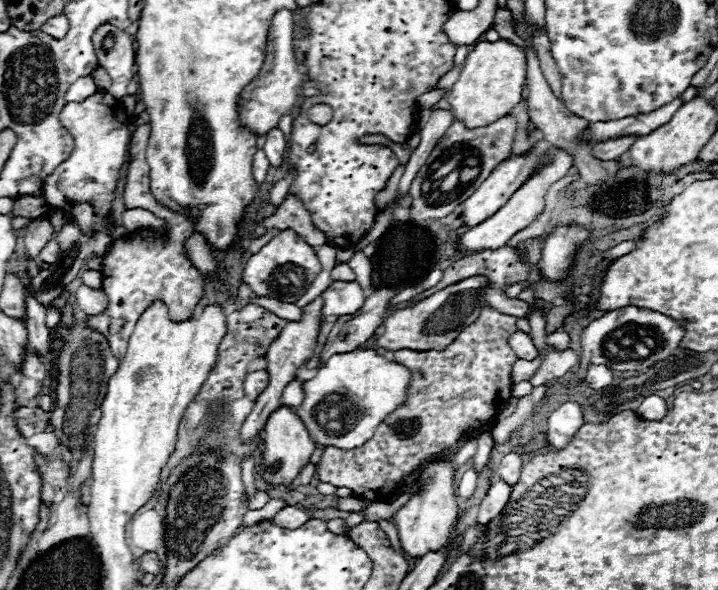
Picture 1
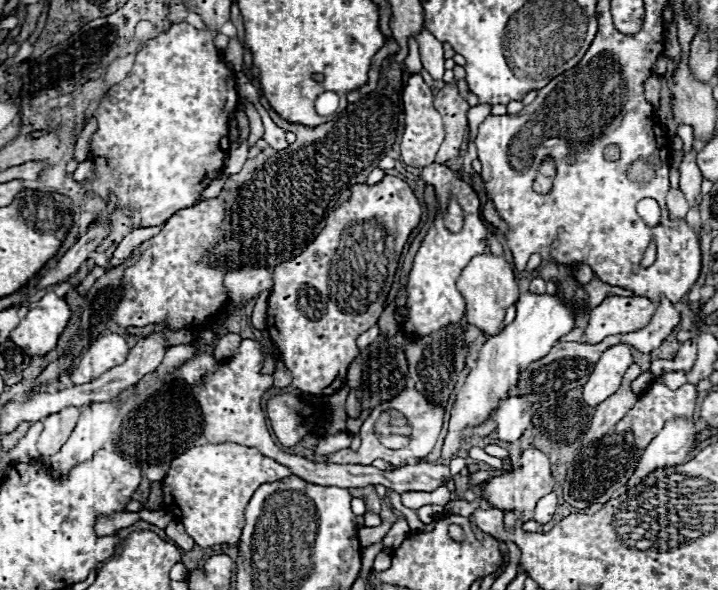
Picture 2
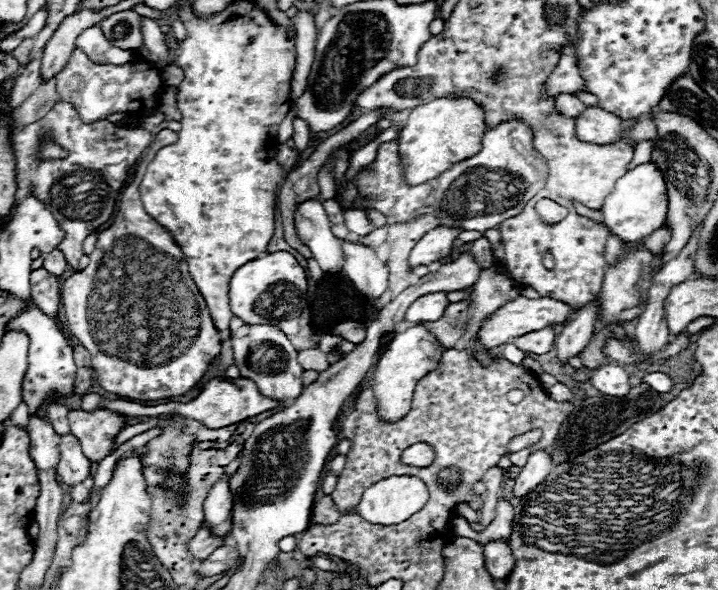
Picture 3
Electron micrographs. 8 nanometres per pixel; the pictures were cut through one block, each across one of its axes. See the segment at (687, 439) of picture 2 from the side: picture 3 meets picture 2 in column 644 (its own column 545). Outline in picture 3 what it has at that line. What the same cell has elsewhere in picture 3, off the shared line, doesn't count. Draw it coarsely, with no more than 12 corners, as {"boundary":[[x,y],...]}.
{"boundary":[[546,450],[528,456],[514,484],[522,498],[532,492],[552,470]]}

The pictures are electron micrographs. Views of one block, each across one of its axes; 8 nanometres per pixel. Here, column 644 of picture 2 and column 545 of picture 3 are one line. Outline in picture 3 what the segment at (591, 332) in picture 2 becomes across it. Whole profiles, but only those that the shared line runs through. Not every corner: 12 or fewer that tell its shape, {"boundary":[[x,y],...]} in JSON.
{"boundary":[[518,296],[494,310],[476,332],[486,346],[562,324],[568,304]]}

